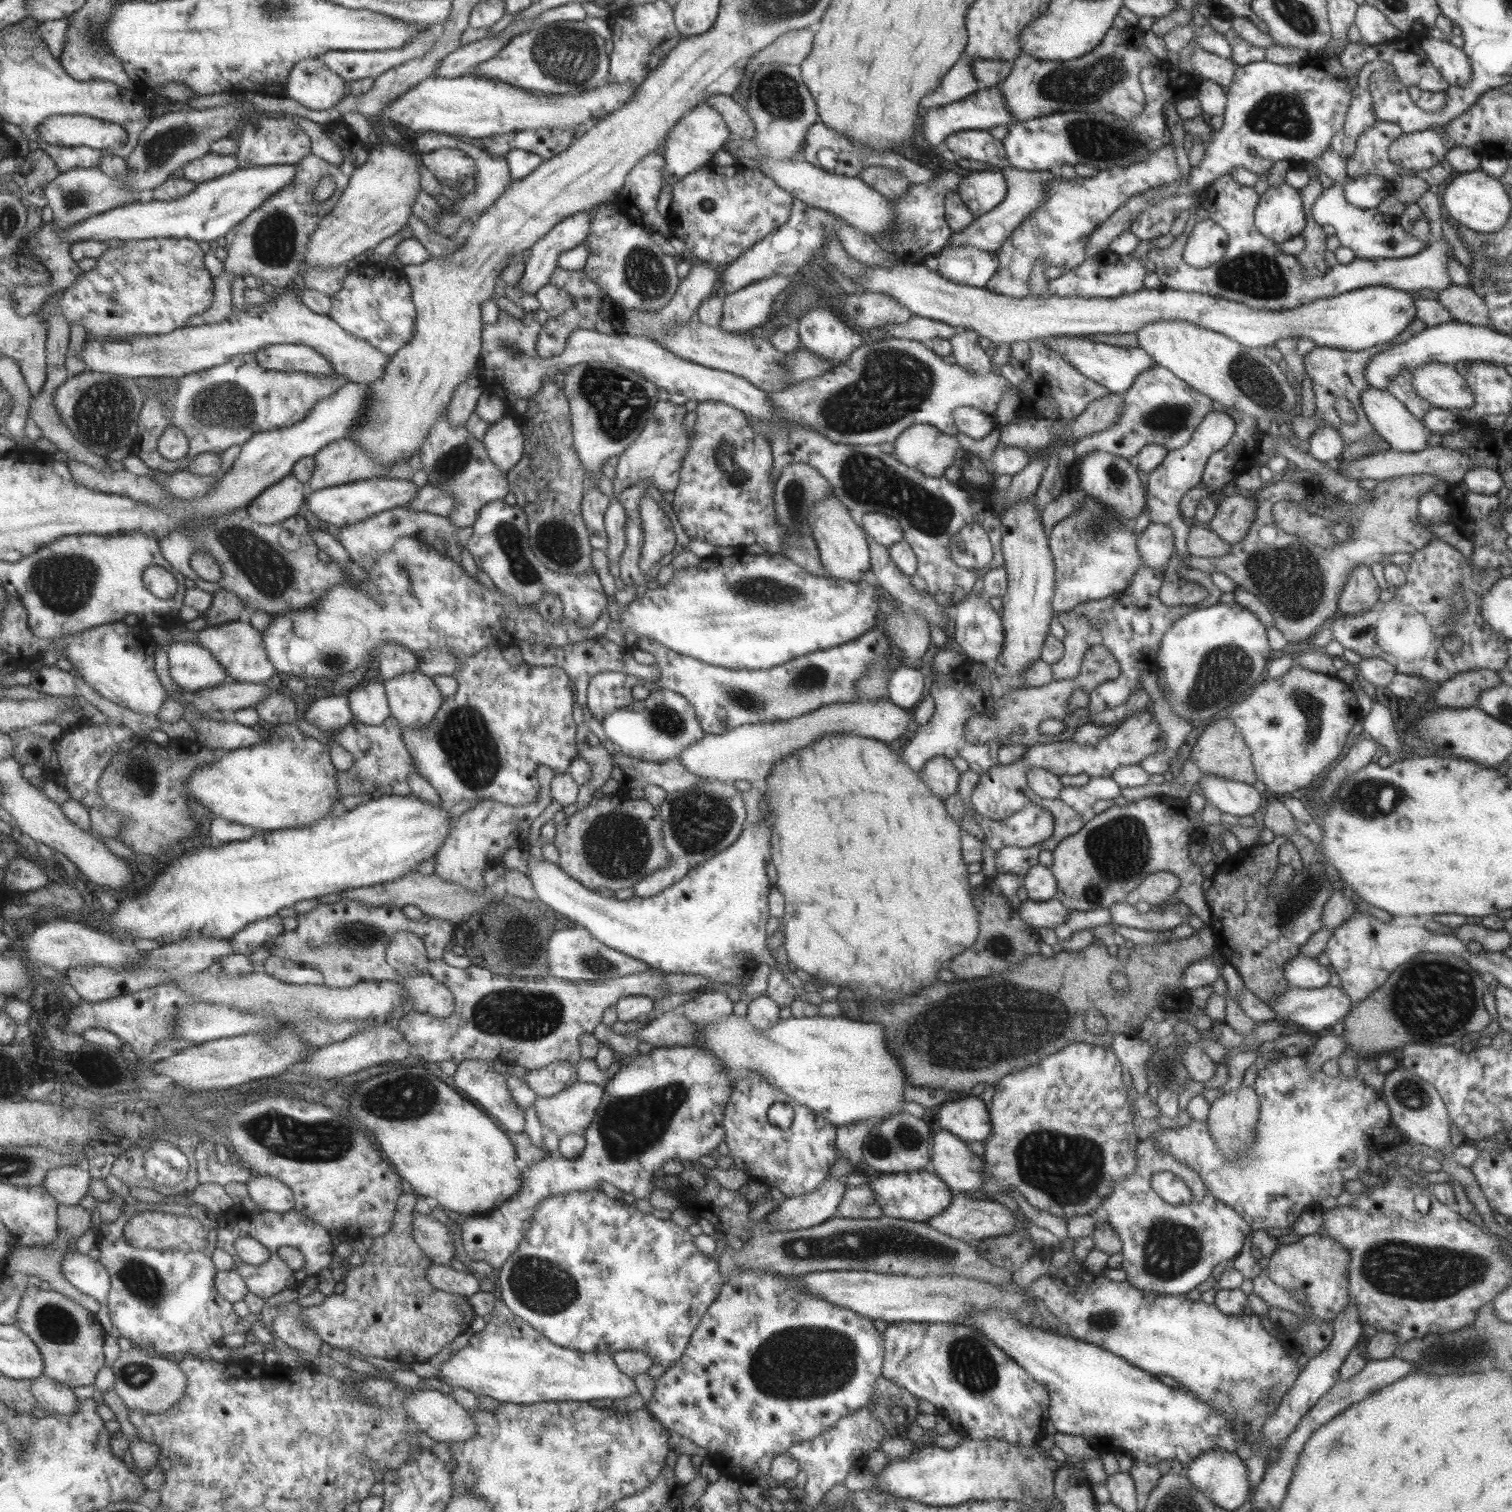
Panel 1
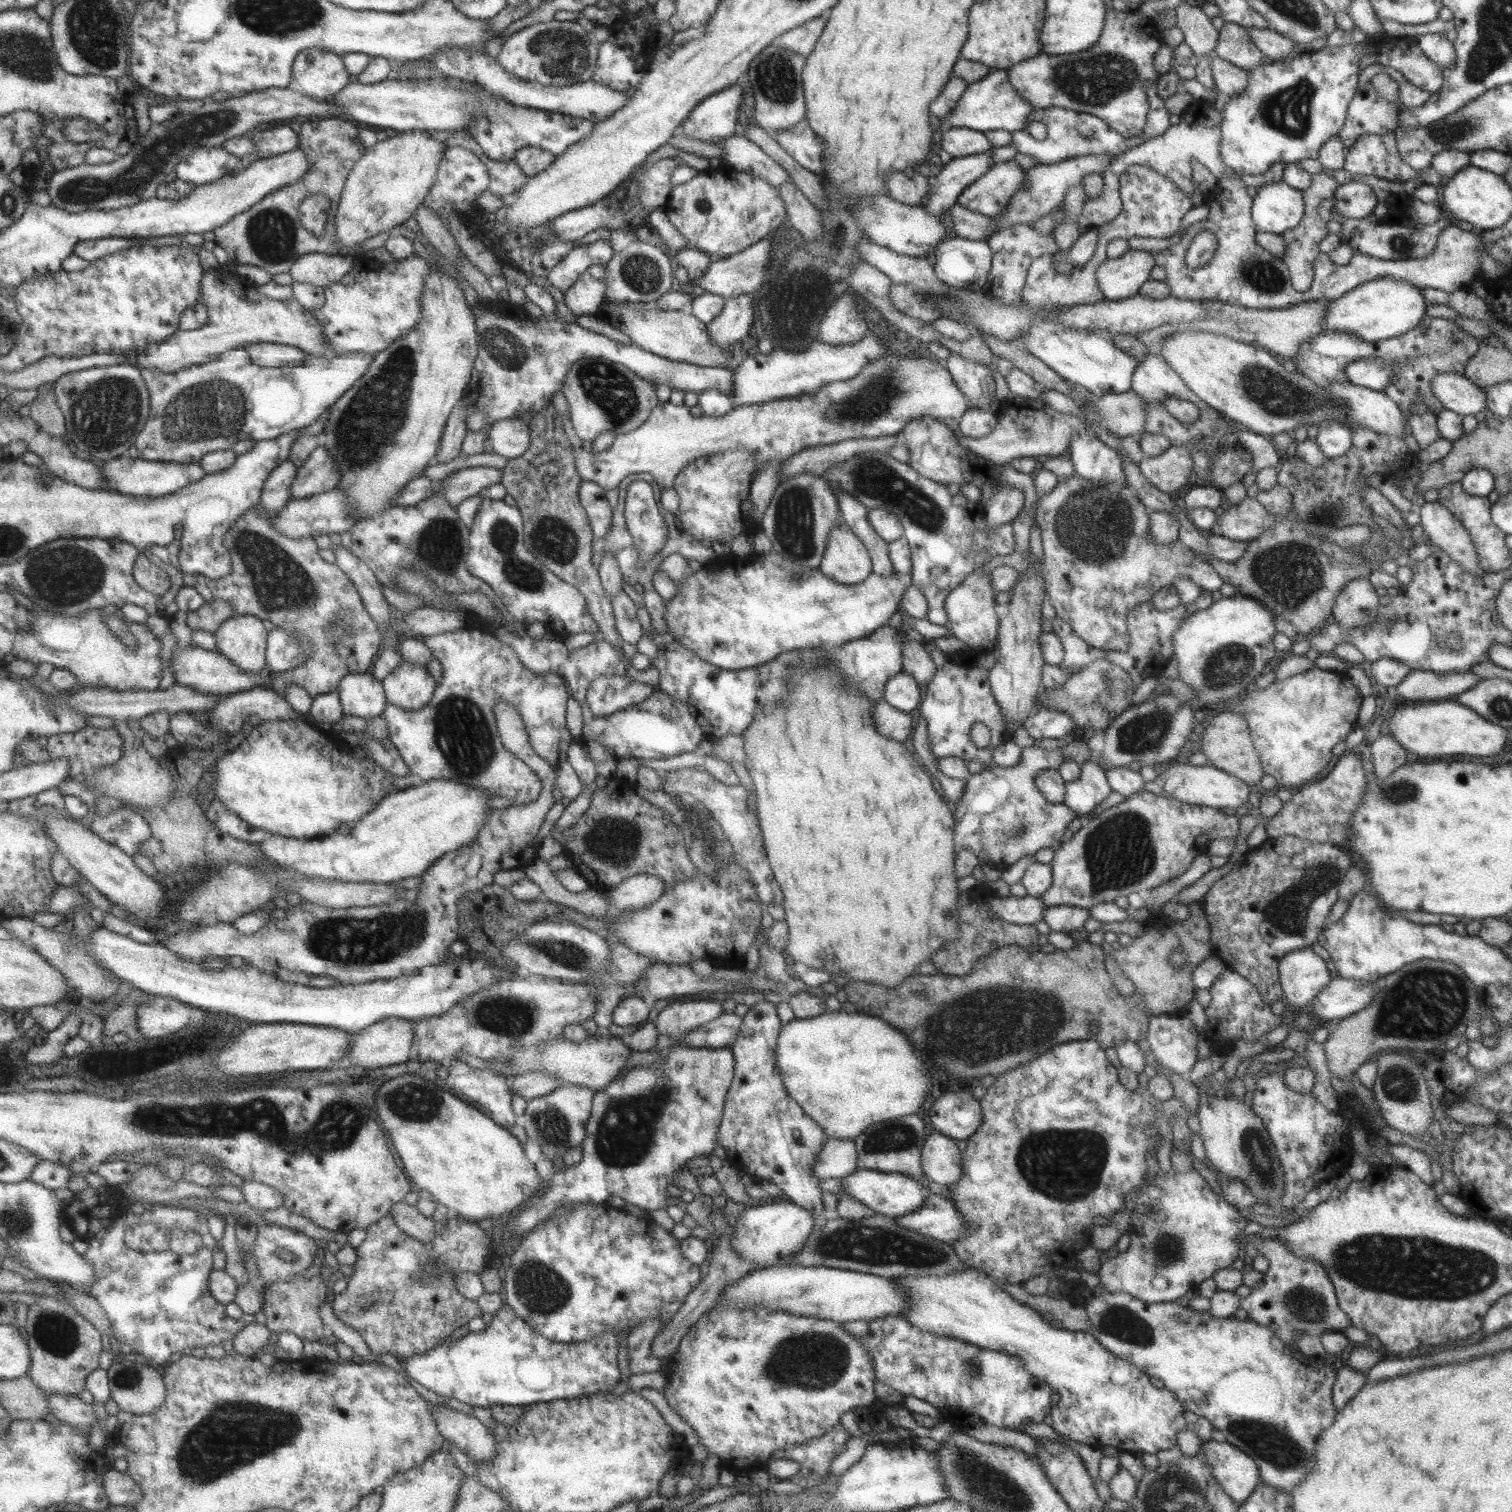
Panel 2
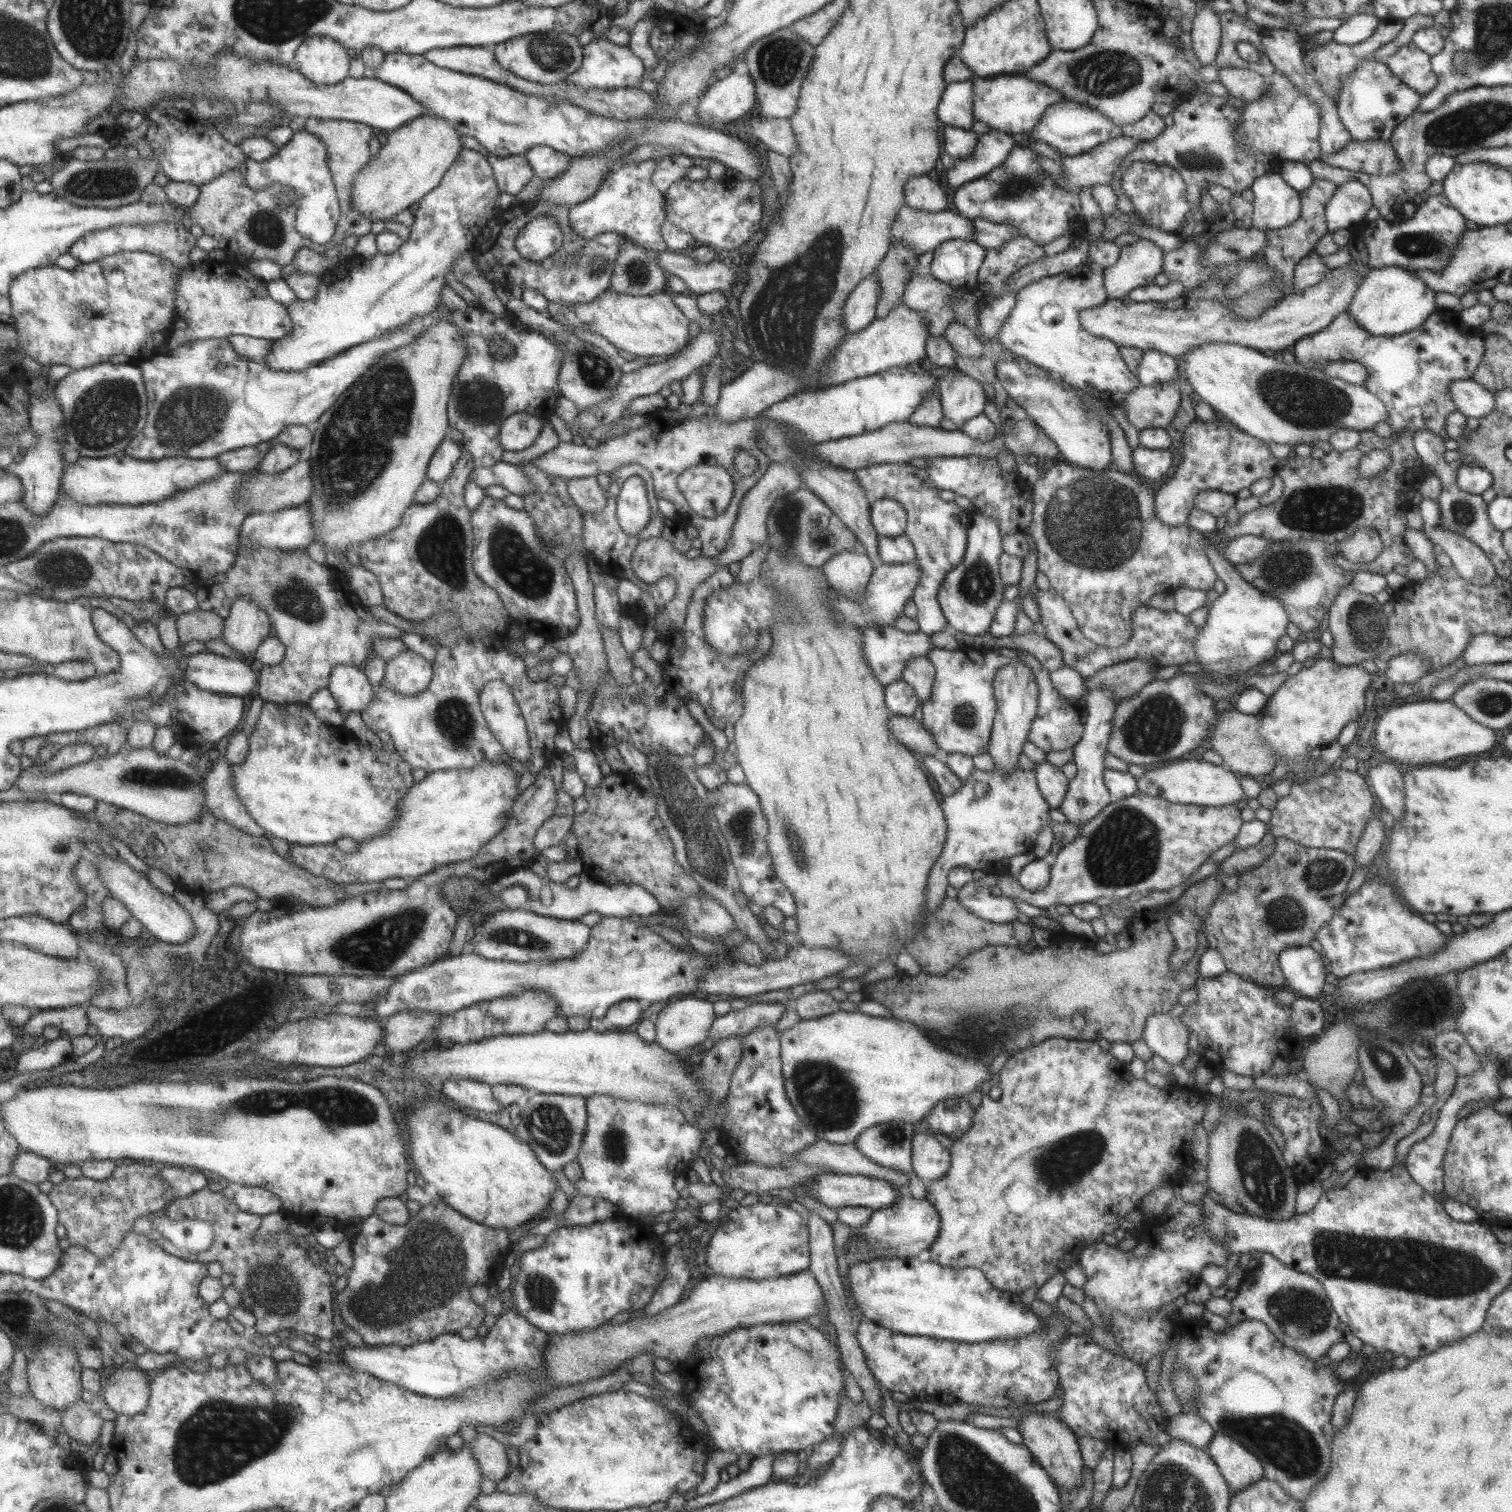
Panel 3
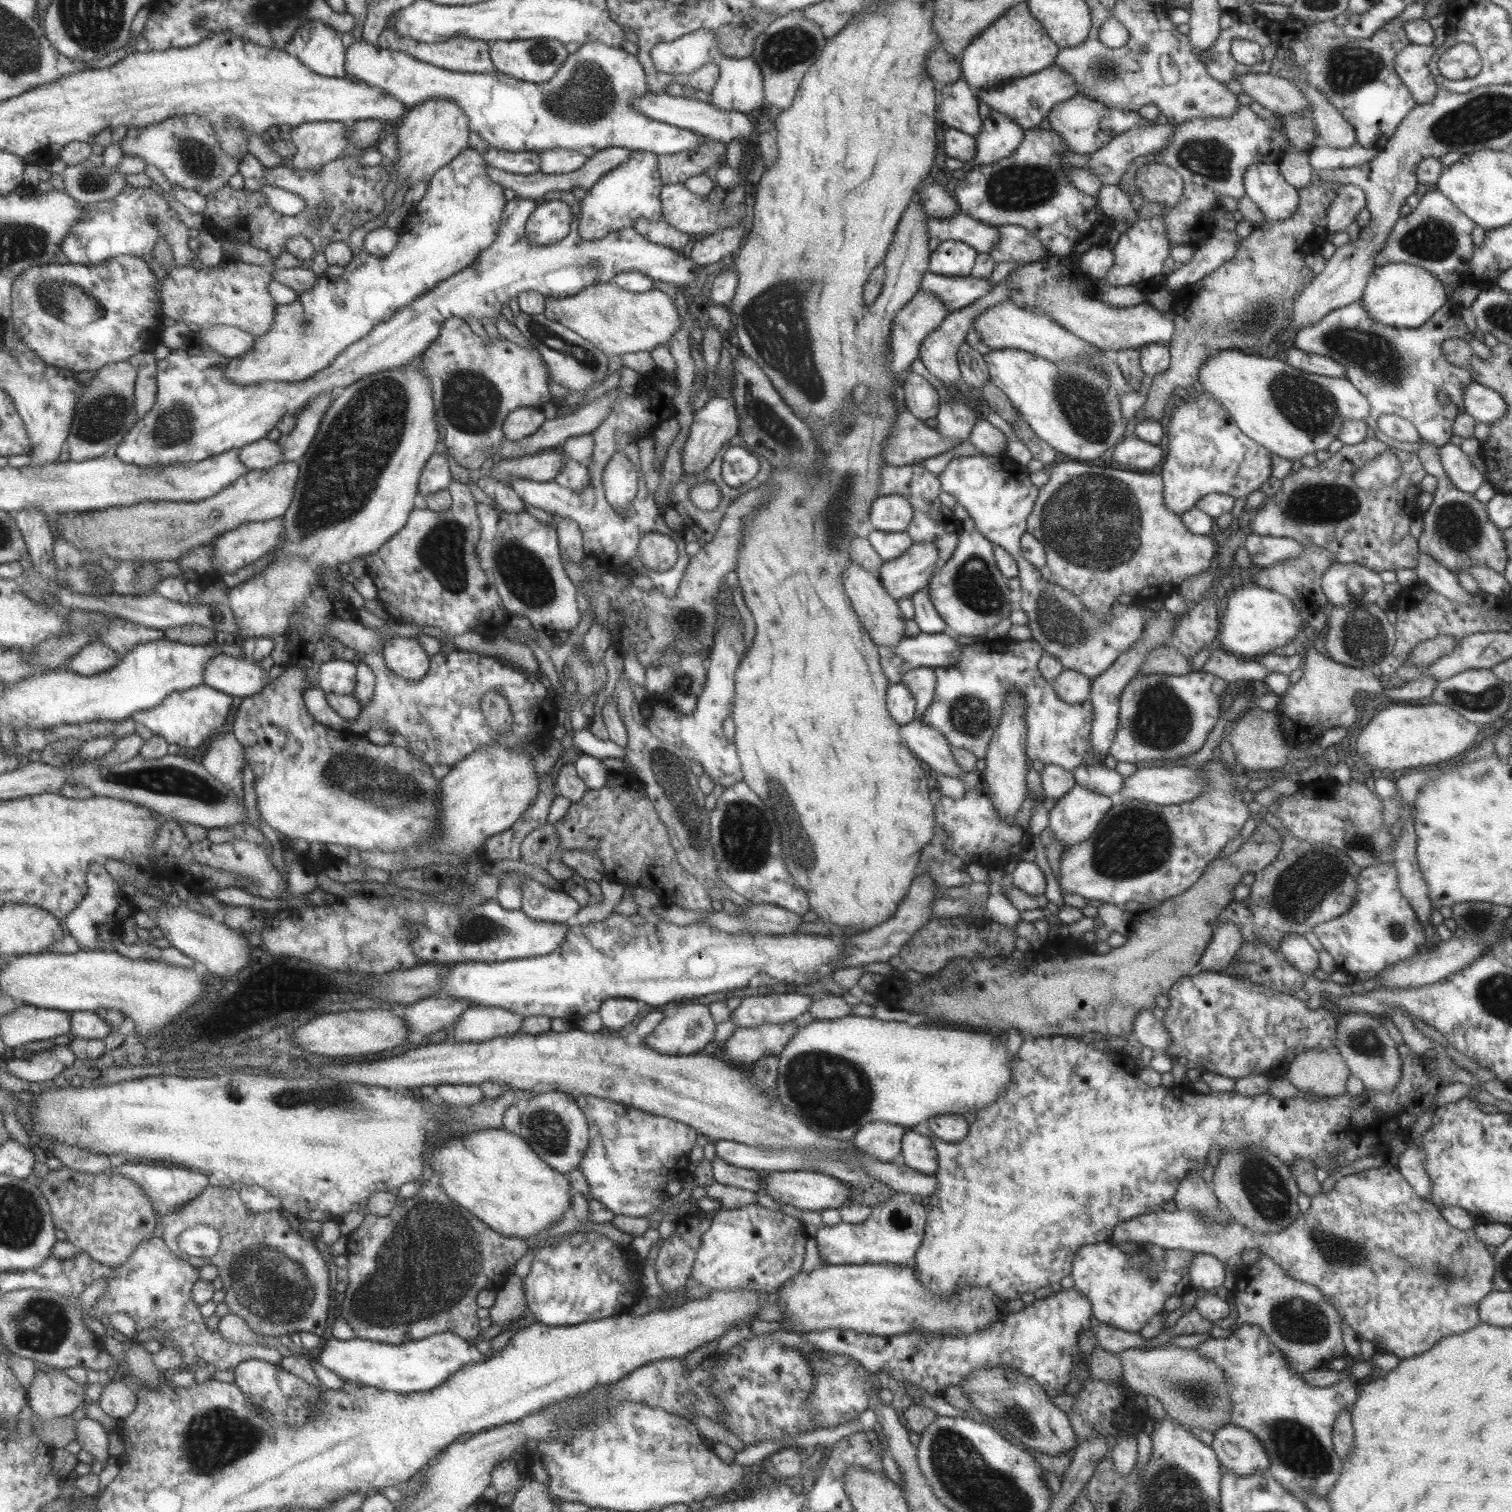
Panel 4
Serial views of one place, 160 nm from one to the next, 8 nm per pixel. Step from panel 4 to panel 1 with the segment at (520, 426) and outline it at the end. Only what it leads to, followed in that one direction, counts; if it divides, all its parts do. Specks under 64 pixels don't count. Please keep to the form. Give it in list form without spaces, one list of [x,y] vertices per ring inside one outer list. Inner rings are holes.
[[[502,417],[491,423],[482,439],[490,462],[506,474],[523,456],[523,436],[514,417]]]

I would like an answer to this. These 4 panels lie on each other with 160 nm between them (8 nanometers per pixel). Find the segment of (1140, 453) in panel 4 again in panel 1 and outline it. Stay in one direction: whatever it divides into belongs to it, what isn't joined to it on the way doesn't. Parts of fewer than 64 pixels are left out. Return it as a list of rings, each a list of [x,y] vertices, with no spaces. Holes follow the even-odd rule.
[[[1221,411],[1209,412],[1203,421],[1195,428],[1189,442],[1177,450],[1169,450],[1163,462],[1153,472],[1147,475],[1146,505],[1150,510],[1150,522],[1165,524],[1173,532],[1174,553],[1179,558],[1188,558],[1186,541],[1190,522],[1180,514],[1179,503],[1186,490],[1200,486],[1200,477],[1203,474],[1205,463],[1209,456],[1223,449],[1232,440],[1235,432],[1234,421]]]

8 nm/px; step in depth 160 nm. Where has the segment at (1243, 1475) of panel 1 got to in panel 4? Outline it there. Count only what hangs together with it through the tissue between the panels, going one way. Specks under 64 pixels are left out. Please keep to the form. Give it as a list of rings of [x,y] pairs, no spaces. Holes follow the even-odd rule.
[[[1229,1423],[1214,1433],[1210,1448],[1223,1468],[1239,1476],[1263,1472],[1270,1465],[1270,1458],[1258,1438]]]

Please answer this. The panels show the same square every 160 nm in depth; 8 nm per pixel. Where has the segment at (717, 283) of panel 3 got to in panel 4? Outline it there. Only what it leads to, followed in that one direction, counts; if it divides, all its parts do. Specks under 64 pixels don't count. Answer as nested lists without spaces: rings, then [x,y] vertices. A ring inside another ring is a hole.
[[[553,190],[543,196],[546,200],[552,198],[569,205],[572,212],[570,218],[570,229],[567,236],[560,241],[537,246],[530,243],[525,236],[525,223],[532,210],[530,202],[525,198],[514,197],[505,203],[501,222],[494,238],[494,241],[485,250],[482,250],[474,262],[452,277],[446,278],[423,296],[413,300],[405,308],[395,313],[388,321],[377,325],[367,337],[354,342],[347,350],[337,357],[329,368],[321,370],[309,380],[301,382],[260,382],[254,386],[239,387],[230,382],[224,372],[228,369],[230,359],[225,355],[209,348],[206,342],[189,336],[187,342],[178,349],[172,349],[170,355],[163,360],[158,360],[158,394],[153,409],[138,422],[137,426],[127,434],[127,438],[118,446],[116,456],[129,465],[141,467],[157,467],[163,465],[177,465],[181,463],[199,463],[207,458],[219,454],[225,454],[229,450],[237,450],[253,444],[261,438],[265,438],[273,429],[278,429],[286,417],[296,417],[303,412],[303,409],[313,402],[319,394],[329,394],[352,385],[356,385],[363,378],[403,368],[410,364],[416,357],[419,357],[440,334],[440,328],[448,317],[465,319],[468,316],[481,320],[489,320],[494,323],[496,315],[500,314],[501,308],[515,298],[523,290],[539,292],[544,297],[565,298],[579,293],[595,283],[609,283],[612,277],[621,272],[637,271],[644,274],[651,280],[661,282],[672,282],[676,286],[685,286],[693,280],[694,271],[699,267],[690,258],[685,258],[678,251],[666,246],[649,242],[640,234],[635,232],[633,227],[611,231],[603,238],[583,240],[578,236],[578,215],[579,200],[571,194],[571,191],[562,192]]]

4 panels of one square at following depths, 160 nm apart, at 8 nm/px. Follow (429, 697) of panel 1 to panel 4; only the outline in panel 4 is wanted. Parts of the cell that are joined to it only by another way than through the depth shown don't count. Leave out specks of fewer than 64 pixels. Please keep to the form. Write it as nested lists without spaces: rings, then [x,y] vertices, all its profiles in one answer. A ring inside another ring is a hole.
[[[393,636],[384,646],[384,657],[389,669],[409,681],[419,681],[427,676],[431,656],[411,637]]]

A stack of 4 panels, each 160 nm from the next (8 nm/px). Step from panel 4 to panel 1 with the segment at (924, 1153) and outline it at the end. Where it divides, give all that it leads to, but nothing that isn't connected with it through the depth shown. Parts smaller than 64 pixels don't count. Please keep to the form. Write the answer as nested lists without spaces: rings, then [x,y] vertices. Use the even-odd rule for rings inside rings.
[[[946,1130],[932,1133],[930,1160],[933,1171],[952,1192],[980,1189],[982,1176],[988,1175],[982,1172],[982,1158],[972,1154],[968,1149],[968,1143],[953,1136]]]

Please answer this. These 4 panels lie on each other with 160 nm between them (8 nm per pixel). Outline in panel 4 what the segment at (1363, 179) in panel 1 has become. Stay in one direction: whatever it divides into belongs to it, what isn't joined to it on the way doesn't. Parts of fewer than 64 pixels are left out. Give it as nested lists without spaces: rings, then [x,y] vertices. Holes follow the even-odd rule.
[[[1344,184],[1336,192],[1326,212],[1328,234],[1341,232],[1355,220],[1361,208],[1366,206],[1363,190],[1352,184]]]

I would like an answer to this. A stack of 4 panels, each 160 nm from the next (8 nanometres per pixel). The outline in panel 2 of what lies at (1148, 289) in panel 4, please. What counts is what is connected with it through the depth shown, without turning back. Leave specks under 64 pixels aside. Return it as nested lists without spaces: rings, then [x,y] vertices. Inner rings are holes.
[[[1127,249],[1120,257],[1106,258],[1096,268],[1098,289],[1107,300],[1121,300],[1138,294],[1138,288],[1155,266],[1154,251]]]

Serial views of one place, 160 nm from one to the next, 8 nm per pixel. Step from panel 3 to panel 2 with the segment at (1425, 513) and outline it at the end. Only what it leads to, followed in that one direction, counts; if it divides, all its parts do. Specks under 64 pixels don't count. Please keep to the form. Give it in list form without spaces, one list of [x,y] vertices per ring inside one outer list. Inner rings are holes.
[[[1424,501],[1417,511],[1422,533],[1427,535],[1431,543],[1465,572],[1470,572],[1473,576],[1484,575],[1484,570],[1478,565],[1478,556],[1469,534],[1445,507],[1437,502]]]

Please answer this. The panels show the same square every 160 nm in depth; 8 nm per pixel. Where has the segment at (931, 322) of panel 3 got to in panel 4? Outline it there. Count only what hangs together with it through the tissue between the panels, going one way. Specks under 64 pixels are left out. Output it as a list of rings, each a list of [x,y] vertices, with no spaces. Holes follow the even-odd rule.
[[[926,271],[920,282],[920,289],[931,293],[942,302],[948,312],[956,311],[982,298],[994,286],[989,279],[980,279],[970,274],[964,277],[950,277]]]

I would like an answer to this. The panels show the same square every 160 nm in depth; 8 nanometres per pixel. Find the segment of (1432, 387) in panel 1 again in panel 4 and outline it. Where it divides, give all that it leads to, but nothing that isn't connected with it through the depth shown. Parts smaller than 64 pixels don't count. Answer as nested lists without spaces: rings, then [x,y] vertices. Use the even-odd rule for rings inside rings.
[[[1472,380],[1463,390],[1463,409],[1475,423],[1491,424],[1505,415],[1507,404],[1497,391]]]

